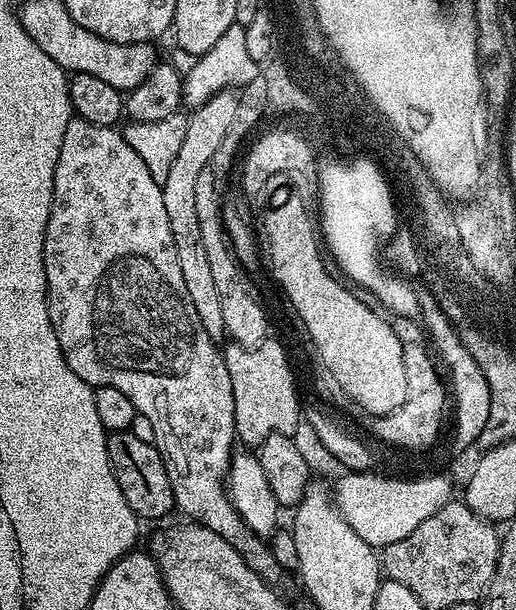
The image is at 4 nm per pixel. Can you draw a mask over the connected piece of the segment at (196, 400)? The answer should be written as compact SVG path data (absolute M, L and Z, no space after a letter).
M70 119L67 130L63 130L63 146L59 150L59 162L53 175L53 201L45 227L43 242L43 266L47 274L47 290L49 291L49 317L55 330L55 338L59 338L59 346L63 350L63 358L83 382L92 384L94 389L103 386L115 386L131 398L137 415L151 422L151 430L155 430L155 444L163 462L167 466L167 478L171 478L171 490L176 511L182 512L182 517L188 518L194 524L202 524L207 530L215 530L219 538L231 542L237 551L244 556L247 566L262 576L268 584L280 585L283 569L271 554L266 541L254 536L247 525L241 521L235 506L229 501L227 477L229 464L233 461L235 451L235 394L231 394L231 374L227 374L227 366L222 349L203 330L203 322L199 322L199 314L195 314L195 306L191 302L191 294L187 294L187 285L183 282L183 274L179 271L179 258L175 254L175 238L171 238L171 225L167 223L167 210L163 203L161 184L151 178L151 170L147 170L143 158L127 146L124 131L116 127L95 126L86 120Z

